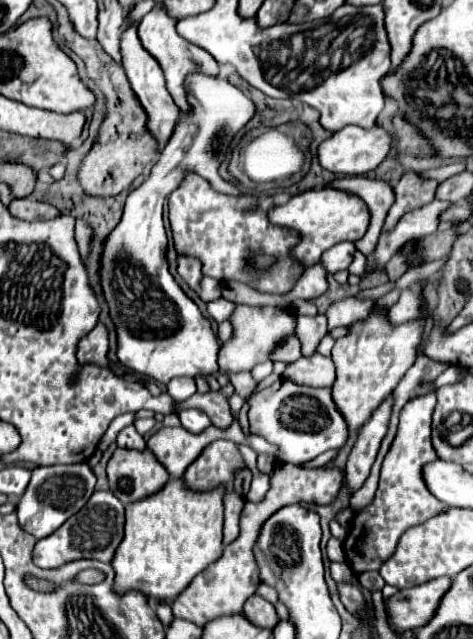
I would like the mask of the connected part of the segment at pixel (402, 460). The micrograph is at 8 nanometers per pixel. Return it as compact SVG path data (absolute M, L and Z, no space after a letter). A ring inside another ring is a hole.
M428 394L408 402L408 406L400 414L398 434L382 462L380 486L376 490L376 496L368 506L354 512L354 518L350 522L350 532L344 540L344 552L352 576L360 576L370 570L380 570L380 566L396 552L398 540L408 528L420 526L426 520L448 510L444 502L440 502L434 494L430 494L422 476L424 466L438 460L436 450L430 442L430 422L434 406L436 406L436 396Z

